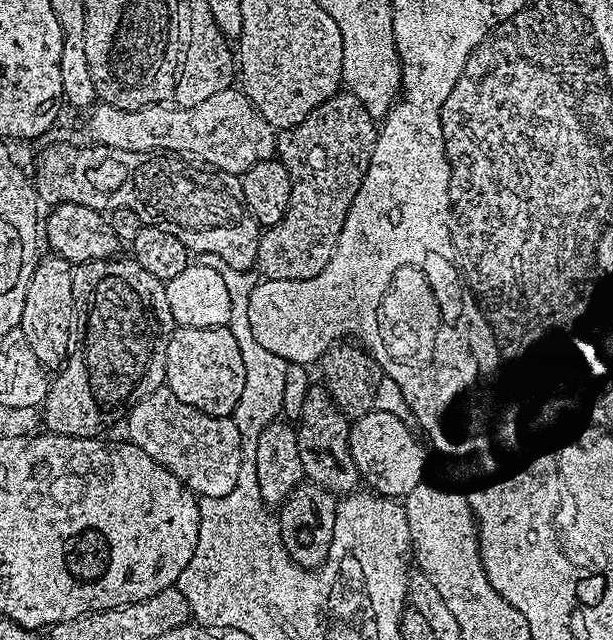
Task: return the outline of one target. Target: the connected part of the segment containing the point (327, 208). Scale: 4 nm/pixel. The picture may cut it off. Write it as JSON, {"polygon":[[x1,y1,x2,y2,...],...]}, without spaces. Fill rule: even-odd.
{"polygon":[[350,92,334,94,332,98,322,102,316,110,309,112,309,116,300,126,294,127,290,130,284,130,278,135,277,158,289,172,291,195,289,196,289,208,285,212,285,216,275,226,266,227,259,236,259,247,257,248,257,270,260,270,260,272,263,273,260,275,262,275,264,279,309,280,313,276,317,276,321,273,321,271,323,271,323,269,329,264,331,253,335,251,335,240,339,237,339,233,343,231,345,216,349,212,349,208,353,204,353,200,361,188,363,177,367,175,367,169,371,163,373,148,375,147,375,141,377,139,379,139,379,131,377,129,376,119,369,116,369,112,365,108,365,104,361,104,361,100,357,100,357,96,353,96]]}

